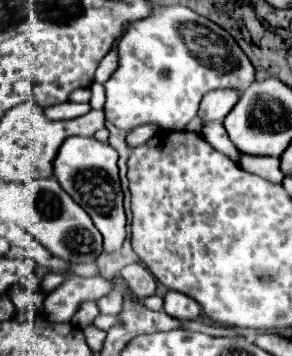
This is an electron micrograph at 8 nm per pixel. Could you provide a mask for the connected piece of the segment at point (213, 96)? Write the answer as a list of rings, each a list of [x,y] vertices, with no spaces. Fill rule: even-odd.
[[[217,90],[217,92],[207,92],[201,100],[199,108],[199,118],[203,122],[213,122],[213,120],[223,120],[231,108],[237,104],[239,92],[233,90]]]

